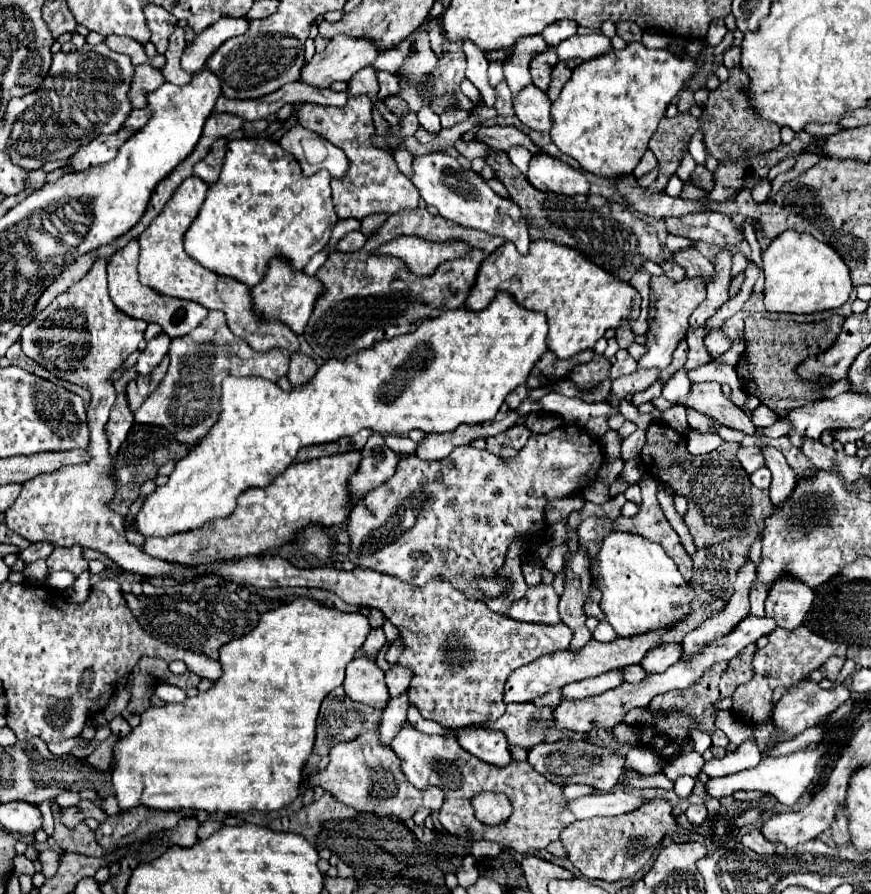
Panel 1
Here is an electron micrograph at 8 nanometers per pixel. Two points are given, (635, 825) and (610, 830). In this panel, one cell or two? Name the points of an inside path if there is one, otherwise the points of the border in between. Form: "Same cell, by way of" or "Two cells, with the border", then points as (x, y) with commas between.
Same cell, by way of (637, 822), (631, 817)

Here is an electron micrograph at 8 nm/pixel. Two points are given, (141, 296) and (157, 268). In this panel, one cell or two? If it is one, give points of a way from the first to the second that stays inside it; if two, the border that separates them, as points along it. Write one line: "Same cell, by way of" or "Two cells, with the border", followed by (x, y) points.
Two cells, with the border (137, 239), (139, 241), (139, 265), (137, 270), (142, 285), (152, 288), (154, 291), (165, 296), (169, 295), (178, 299), (199, 303), (209, 310)

